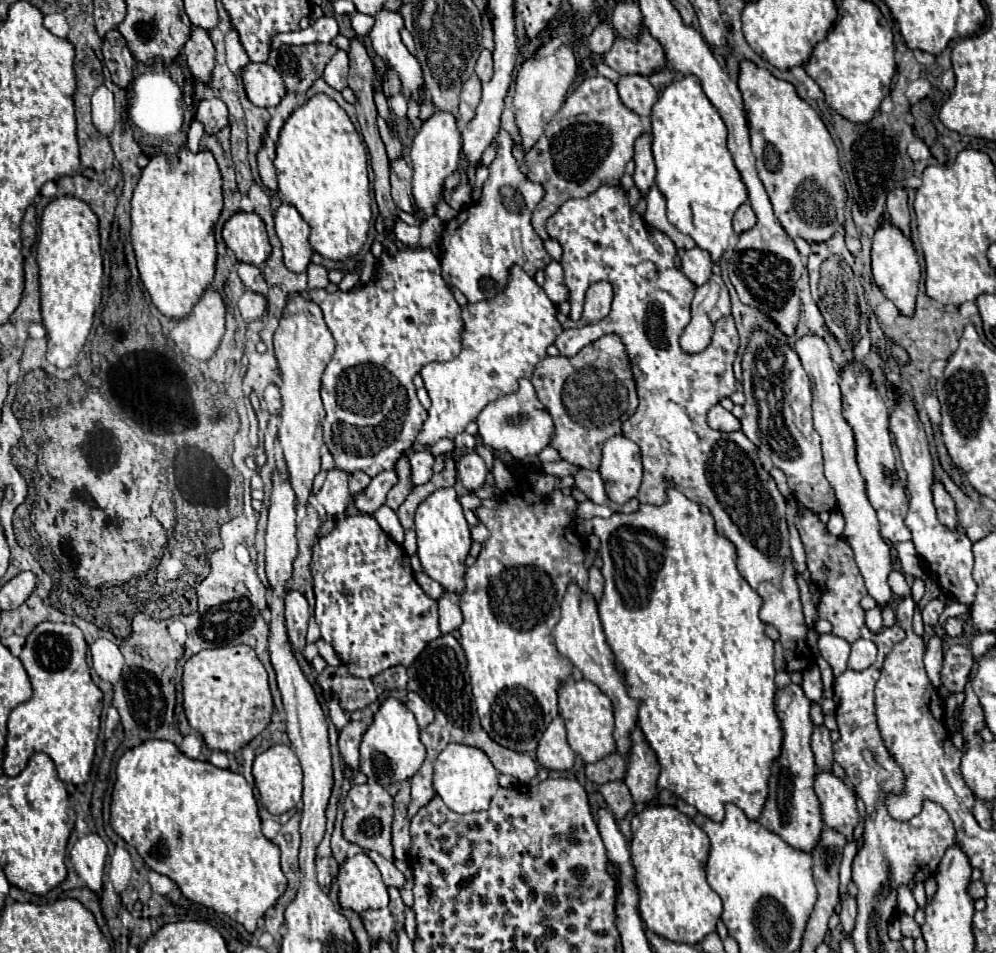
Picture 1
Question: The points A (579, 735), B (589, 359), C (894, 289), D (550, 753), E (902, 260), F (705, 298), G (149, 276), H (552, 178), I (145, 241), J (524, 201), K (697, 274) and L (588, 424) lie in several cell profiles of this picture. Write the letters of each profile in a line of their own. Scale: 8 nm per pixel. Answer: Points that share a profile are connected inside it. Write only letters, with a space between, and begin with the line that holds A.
A
B L
C E
D
F
G I
H
J
K

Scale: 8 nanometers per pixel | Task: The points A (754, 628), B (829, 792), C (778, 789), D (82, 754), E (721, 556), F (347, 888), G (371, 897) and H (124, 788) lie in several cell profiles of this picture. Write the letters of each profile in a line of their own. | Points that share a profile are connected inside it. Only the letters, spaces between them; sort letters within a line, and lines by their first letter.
A E
B
C
D
F G
H

